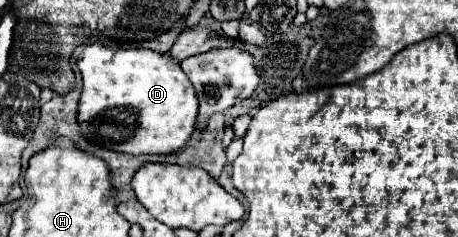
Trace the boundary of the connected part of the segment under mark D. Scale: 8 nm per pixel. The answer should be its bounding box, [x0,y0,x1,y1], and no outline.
[76,43,198,155]

